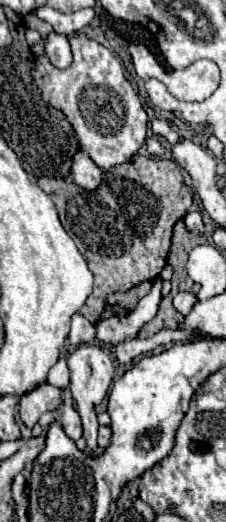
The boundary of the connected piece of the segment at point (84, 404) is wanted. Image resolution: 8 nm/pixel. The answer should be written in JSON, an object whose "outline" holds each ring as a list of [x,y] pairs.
{"outline":[[[83,343],[77,349],[73,349],[67,357],[67,365],[71,371],[71,393],[77,405],[77,411],[83,419],[83,437],[87,441],[87,447],[91,453],[95,453],[97,449],[97,415],[95,415],[95,405],[101,403],[113,383],[113,375],[115,375],[115,367],[113,361],[109,357],[109,353],[99,345],[99,343]]]}

